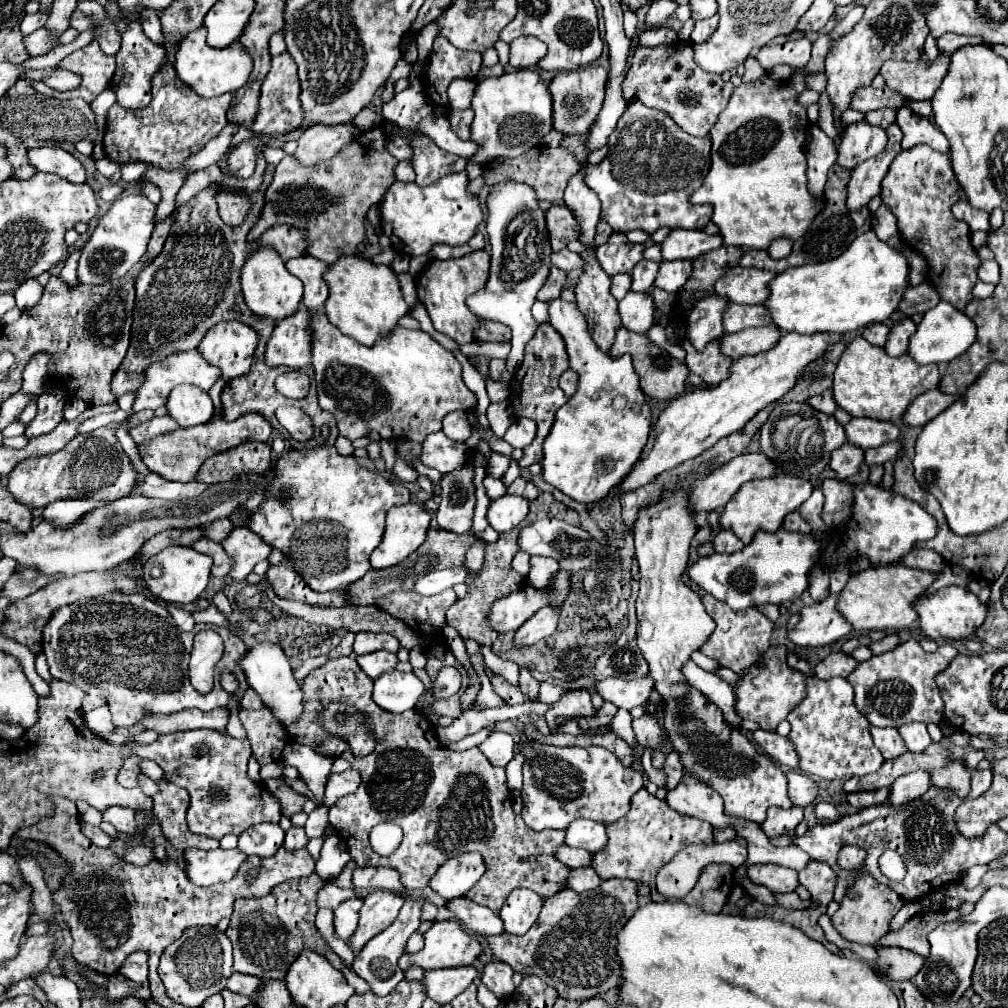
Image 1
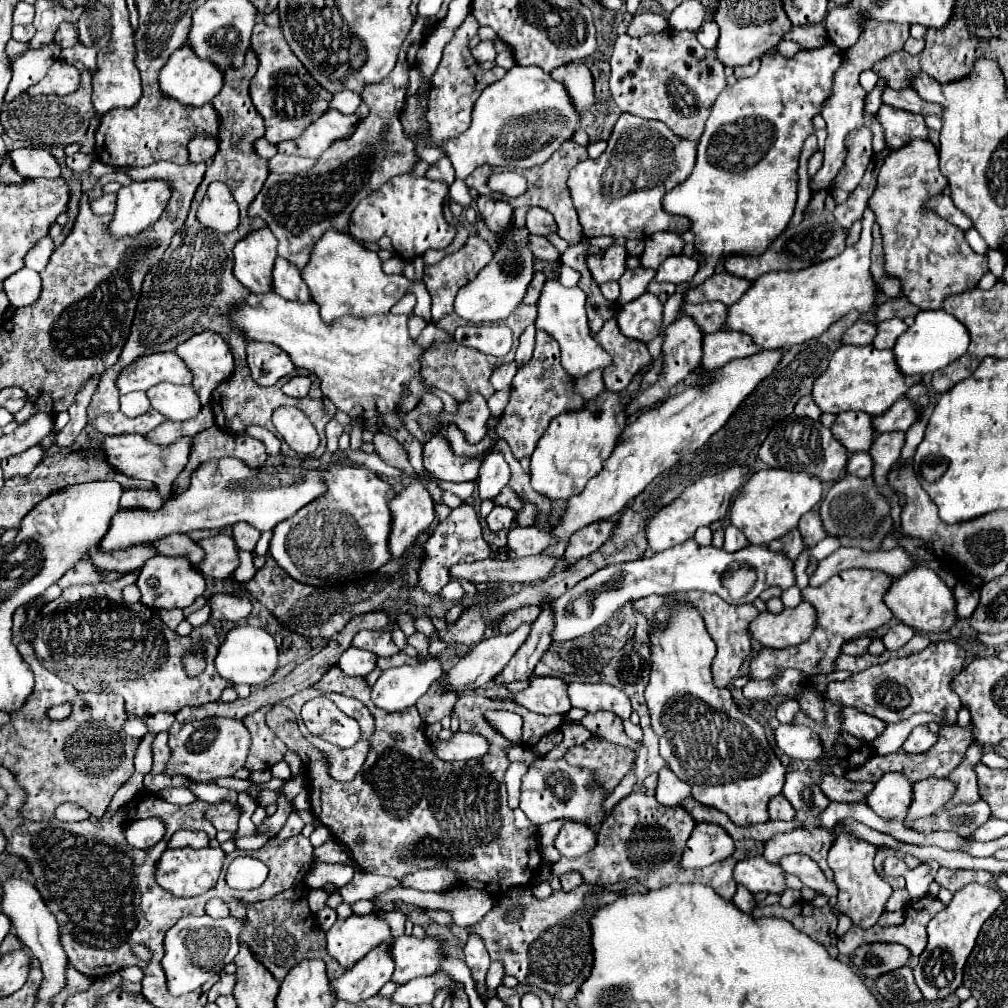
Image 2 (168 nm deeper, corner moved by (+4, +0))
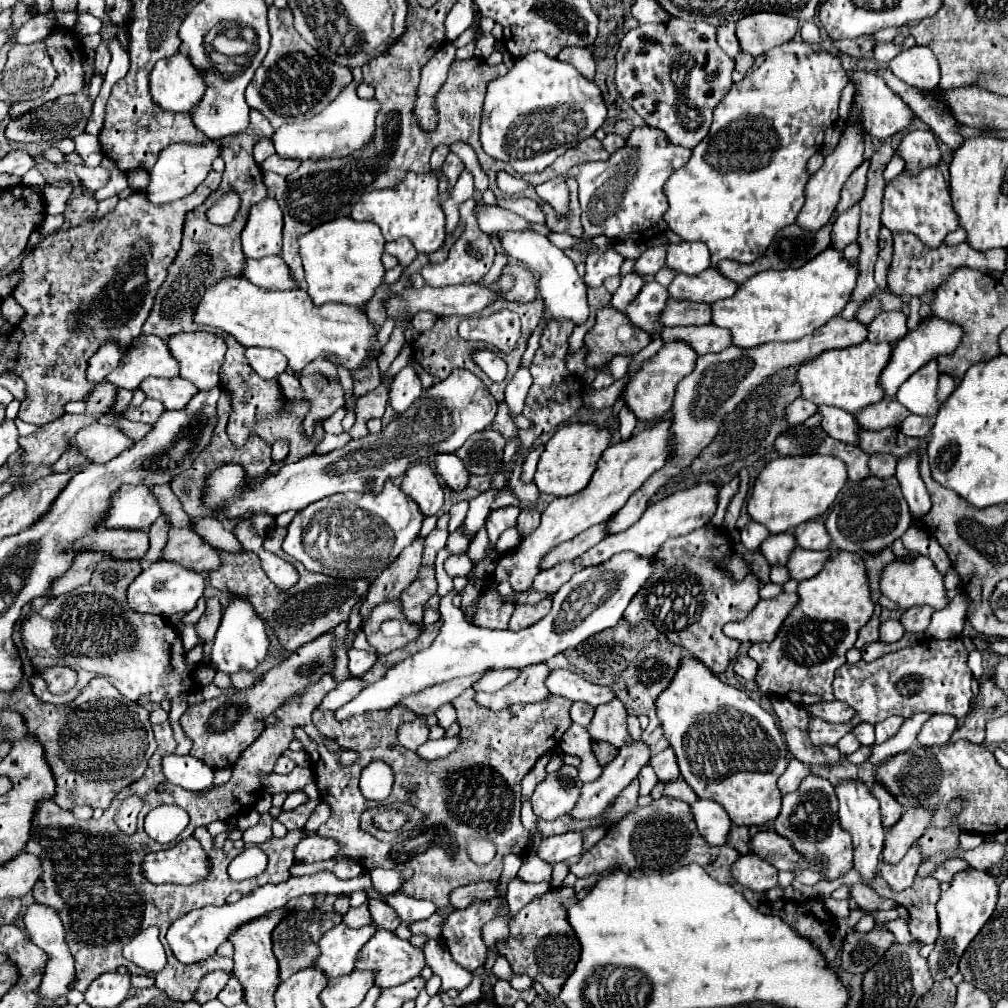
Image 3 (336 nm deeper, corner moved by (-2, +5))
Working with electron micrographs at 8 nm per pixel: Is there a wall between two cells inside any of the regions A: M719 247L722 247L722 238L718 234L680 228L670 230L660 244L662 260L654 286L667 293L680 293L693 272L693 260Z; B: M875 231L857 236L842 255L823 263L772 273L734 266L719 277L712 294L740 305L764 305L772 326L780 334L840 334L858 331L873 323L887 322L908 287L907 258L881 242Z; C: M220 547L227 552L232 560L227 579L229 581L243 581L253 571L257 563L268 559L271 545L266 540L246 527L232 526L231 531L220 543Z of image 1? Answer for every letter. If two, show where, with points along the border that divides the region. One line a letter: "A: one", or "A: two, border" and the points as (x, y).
A: two, border (662, 260), (690, 259), (692, 261)
B: two, border (775, 274), (767, 284), (767, 295), (761, 303)
C: one

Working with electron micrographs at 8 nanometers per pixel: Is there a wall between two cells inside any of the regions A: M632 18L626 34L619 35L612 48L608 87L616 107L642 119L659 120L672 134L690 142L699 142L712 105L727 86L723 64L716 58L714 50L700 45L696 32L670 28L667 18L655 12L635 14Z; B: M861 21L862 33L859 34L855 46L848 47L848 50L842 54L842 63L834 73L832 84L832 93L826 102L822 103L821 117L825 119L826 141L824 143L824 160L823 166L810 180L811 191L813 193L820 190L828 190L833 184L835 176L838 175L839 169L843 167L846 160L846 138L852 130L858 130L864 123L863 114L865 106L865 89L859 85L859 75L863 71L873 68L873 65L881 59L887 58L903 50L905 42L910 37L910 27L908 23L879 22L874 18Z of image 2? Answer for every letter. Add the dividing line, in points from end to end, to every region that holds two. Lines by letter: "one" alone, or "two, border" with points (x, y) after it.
A: two, border (669, 28), (638, 37), (626, 34)
B: one

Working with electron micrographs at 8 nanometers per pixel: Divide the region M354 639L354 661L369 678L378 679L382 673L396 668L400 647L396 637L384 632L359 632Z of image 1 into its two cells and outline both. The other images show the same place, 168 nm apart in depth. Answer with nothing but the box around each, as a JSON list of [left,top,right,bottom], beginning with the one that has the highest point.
[[353,632,400,656],[354,650,398,680]]

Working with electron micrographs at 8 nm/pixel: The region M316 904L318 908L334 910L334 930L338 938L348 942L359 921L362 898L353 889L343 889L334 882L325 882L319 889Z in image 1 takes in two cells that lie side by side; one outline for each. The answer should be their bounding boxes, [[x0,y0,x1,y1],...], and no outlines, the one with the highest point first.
[[316,882,358,910],[334,897,362,942]]

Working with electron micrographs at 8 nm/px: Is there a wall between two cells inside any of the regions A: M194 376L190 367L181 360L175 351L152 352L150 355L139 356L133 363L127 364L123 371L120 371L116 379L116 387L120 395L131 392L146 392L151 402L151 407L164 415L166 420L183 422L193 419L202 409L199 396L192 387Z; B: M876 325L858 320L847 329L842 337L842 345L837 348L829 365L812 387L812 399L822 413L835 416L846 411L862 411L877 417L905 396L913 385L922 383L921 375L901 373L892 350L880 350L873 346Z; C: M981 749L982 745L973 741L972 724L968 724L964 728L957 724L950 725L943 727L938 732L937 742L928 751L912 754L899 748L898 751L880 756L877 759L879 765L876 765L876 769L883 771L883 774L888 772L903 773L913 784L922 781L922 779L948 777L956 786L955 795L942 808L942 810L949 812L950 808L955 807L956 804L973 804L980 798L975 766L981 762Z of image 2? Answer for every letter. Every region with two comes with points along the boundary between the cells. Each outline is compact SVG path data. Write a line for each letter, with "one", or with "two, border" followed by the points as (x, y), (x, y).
A: two, border (191, 385), (163, 381), (145, 391)
B: two, border (842, 344), (857, 345), (872, 344)
C: two, border (973, 741), (965, 750), (961, 761), (948, 776)

